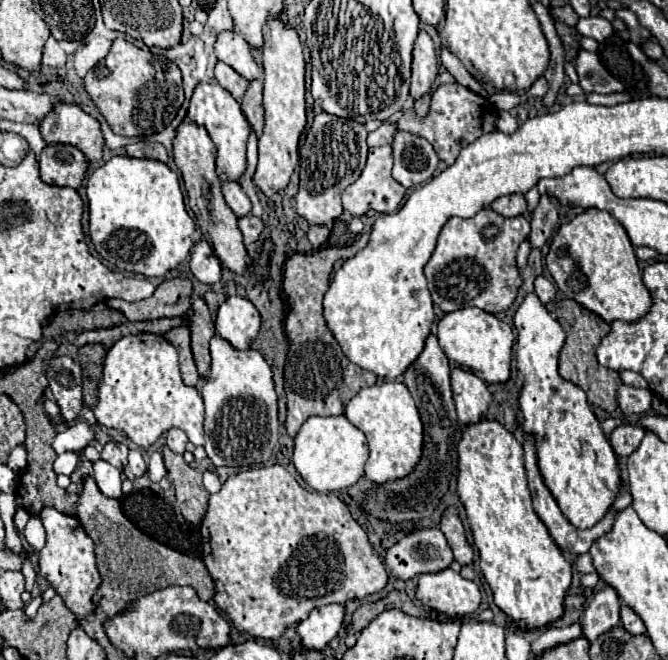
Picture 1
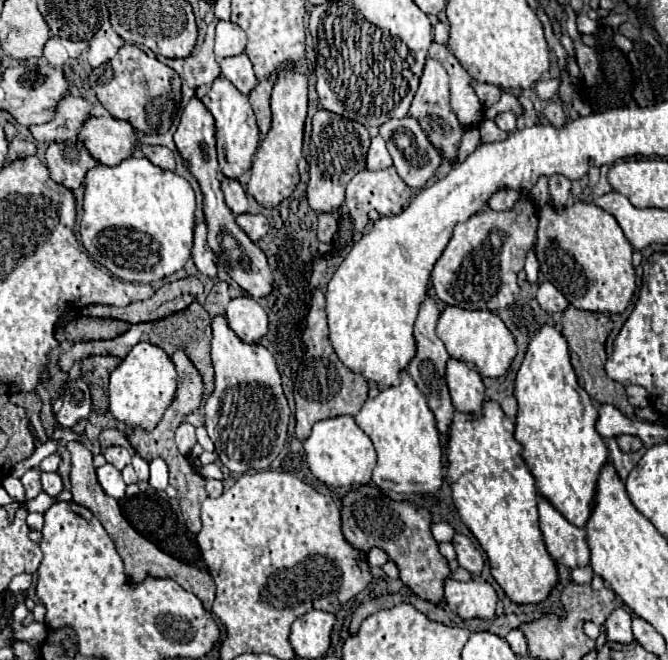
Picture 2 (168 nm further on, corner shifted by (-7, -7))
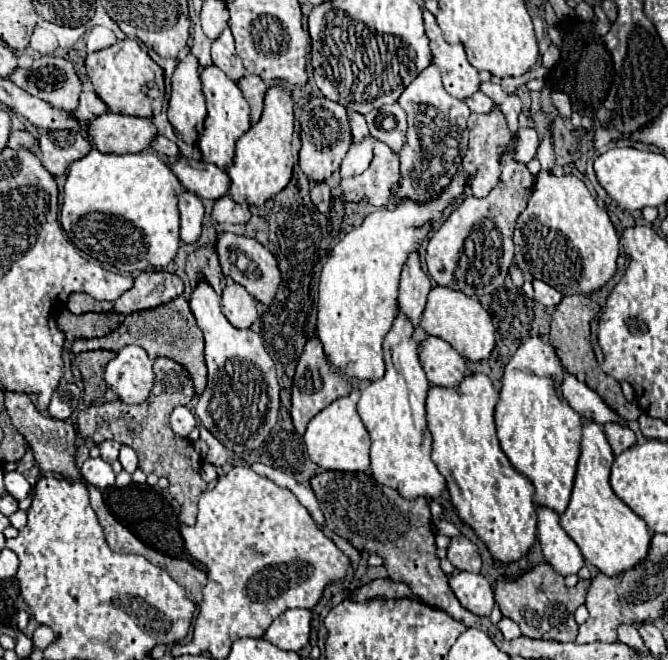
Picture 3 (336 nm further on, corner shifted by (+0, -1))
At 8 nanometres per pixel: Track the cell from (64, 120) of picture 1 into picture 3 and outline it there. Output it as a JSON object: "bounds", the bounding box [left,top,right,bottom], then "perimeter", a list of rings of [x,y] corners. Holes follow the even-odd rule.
{"bounds":[86,113,156,153],"perimeter":[[[102,113],[86,127],[86,137],[100,153],[140,153],[150,147],[156,127],[150,119]]]}

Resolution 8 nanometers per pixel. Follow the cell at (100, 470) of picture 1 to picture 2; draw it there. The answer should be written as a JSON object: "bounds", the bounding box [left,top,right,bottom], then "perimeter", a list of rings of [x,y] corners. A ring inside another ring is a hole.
{"bounds":[97,463,125,499],"perimeter":[[[105,463],[103,467],[97,469],[97,479],[99,485],[103,487],[103,491],[107,495],[111,495],[113,499],[123,499],[125,497],[125,483],[121,477],[121,471],[117,471],[113,465]]]}

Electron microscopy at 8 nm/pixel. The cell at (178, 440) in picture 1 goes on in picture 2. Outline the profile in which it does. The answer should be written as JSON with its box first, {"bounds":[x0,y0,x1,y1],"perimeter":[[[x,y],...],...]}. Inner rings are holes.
{"bounds":[175,423,197,455],"perimeter":[[[181,423],[179,429],[175,431],[175,443],[183,455],[189,455],[193,445],[197,443],[195,441],[195,427],[189,423]]]}

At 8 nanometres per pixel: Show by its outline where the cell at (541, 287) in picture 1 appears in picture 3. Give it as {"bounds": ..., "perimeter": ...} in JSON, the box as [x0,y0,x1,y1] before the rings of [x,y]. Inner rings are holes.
{"bounds":[532,281,562,307],"perimeter":[[[534,281],[532,285],[534,285],[534,301],[546,307],[556,307],[560,303],[562,295],[556,289],[552,289],[550,285],[546,285],[544,281]]]}

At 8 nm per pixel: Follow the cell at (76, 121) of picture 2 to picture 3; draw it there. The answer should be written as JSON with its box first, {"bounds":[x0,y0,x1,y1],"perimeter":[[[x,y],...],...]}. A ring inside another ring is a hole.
{"bounds":[74,91,108,121],"perimeter":[[[82,91],[82,97],[78,101],[78,109],[74,109],[74,117],[78,117],[78,121],[90,121],[102,113],[106,113],[108,107],[100,101],[100,97],[92,91]]]}

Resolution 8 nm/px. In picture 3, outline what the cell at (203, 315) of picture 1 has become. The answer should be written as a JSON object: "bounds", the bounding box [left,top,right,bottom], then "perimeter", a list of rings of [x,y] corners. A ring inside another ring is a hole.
{"bounds":[72,297,206,395],"perimeter":[[[176,297],[174,301],[148,309],[148,311],[138,311],[138,313],[130,313],[124,323],[114,329],[114,333],[100,337],[100,339],[76,339],[72,343],[72,353],[82,353],[82,351],[94,351],[94,349],[110,349],[114,353],[118,353],[122,347],[126,345],[140,345],[148,351],[148,355],[154,357],[170,357],[174,361],[178,361],[180,365],[184,365],[188,369],[188,373],[192,375],[194,381],[194,389],[200,395],[206,387],[206,363],[204,363],[204,339],[202,339],[202,331],[196,325],[194,313],[190,313],[190,305],[184,297]]]}

